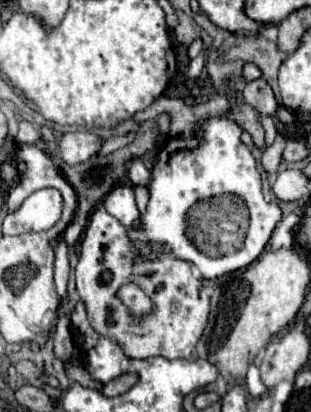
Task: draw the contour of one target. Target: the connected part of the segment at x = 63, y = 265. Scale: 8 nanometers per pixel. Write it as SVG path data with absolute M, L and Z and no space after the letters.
M61 240L55 248L55 284L57 284L57 294L61 302L69 298L67 282L69 282L69 258L67 258L67 244L65 240Z

